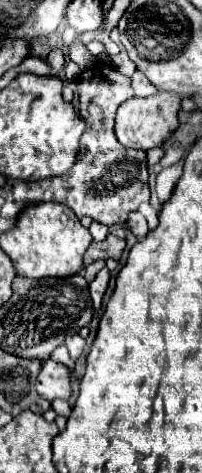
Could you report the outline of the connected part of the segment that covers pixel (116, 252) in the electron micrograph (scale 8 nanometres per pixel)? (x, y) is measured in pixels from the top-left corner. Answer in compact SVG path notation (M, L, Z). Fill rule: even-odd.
M107 235L105 241L101 241L101 243L95 243L93 241L89 245L83 261L85 261L85 265L89 265L89 263L93 263L97 259L109 259L109 257L115 259L115 261L119 261L123 249L125 249L125 241L123 239L119 239L115 235Z

